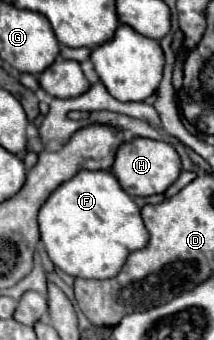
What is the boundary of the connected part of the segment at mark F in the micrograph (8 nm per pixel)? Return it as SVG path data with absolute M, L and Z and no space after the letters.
M81 170L63 182L41 206L39 230L51 262L79 278L113 278L129 252L143 248L149 240L139 206L107 170Z

